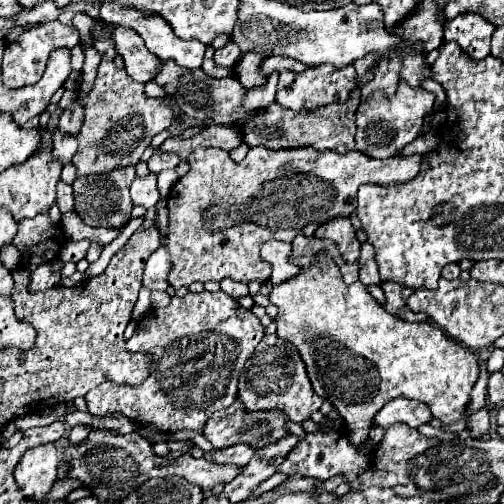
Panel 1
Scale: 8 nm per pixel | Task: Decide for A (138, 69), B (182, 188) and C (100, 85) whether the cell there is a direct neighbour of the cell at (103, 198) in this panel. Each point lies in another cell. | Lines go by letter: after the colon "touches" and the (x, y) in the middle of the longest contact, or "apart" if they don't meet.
A: apart
B: apart
C: touches (105, 173)

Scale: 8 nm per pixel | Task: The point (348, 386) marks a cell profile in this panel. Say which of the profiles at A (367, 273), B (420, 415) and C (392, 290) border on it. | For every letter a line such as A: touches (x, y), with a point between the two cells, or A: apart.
A: touches (362, 283)
B: touches (403, 398)
C: touches (388, 312)

